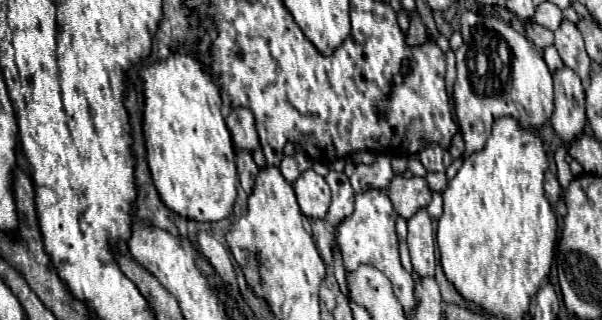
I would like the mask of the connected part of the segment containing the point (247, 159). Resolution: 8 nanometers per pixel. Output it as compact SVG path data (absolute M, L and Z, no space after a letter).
M240 149L236 151L236 165L238 165L238 175L240 175L240 183L244 187L246 193L252 191L252 185L256 181L258 175L258 165L252 159L252 153L248 149Z

